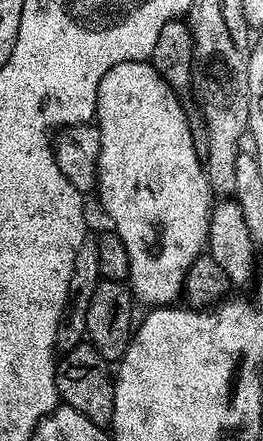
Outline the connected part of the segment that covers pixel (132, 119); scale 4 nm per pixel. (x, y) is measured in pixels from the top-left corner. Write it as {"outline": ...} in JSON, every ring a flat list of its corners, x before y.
{"outline":[[127,60,126,62,118,62,118,66,114,66,114,70,110,70,106,74,106,78,100,83,98,102,96,103,95,123,101,132,101,150,99,158,99,181,98,193,100,192,100,200,104,203,104,208,108,211,108,216,112,219,111,226,114,232,120,236,129,252,130,264,130,287,134,293,135,299,140,300,147,306,172,306,177,303,176,300,181,299,182,293,186,288,188,271,194,266,194,262,205,251,208,243,208,223,212,217,212,205,214,203,214,193,208,174,206,171,205,161,196,153,194,148,194,138,192,137,192,120,188,112,184,109,185,101,177,96,173,88,171,88,162,78,162,74,148,60]]}

